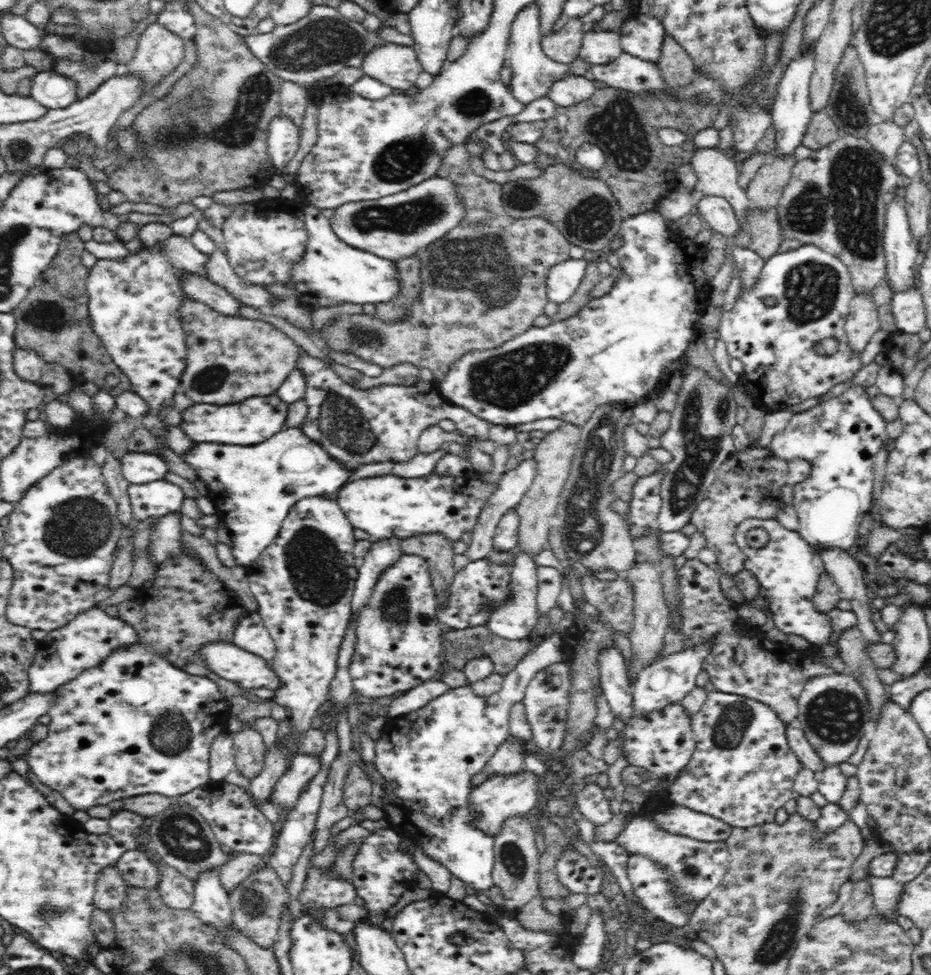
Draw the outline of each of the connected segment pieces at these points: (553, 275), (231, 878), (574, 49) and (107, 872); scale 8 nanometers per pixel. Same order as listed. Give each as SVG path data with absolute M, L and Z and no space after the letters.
M566 260L554 265L549 270L545 286L547 297L556 304L562 304L572 298L580 282L586 274L586 265L589 262L582 260Z
M240 853L219 868L219 879L224 890L234 890L247 876L266 864L266 856Z
M570 18L560 31L541 38L540 46L548 58L562 64L572 63L582 46L582 19Z
M116 866L104 868L96 878L94 906L107 912L118 910L126 898L126 888L128 885Z

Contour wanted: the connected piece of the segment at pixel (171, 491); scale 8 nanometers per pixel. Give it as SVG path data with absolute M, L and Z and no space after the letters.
M165 478L141 485L129 483L128 490L131 511L137 521L180 512L186 498L182 488Z

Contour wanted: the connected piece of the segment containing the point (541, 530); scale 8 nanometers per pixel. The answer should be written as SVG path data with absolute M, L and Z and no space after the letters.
M564 423L554 431L548 432L534 448L532 460L536 462L537 473L528 492L516 506L520 519L517 544L520 546L520 550L527 552L530 557L542 552L544 544L548 543L550 518L557 511L559 498L568 474L570 474L569 470L577 452L577 442L580 440L580 436L581 429L578 425Z

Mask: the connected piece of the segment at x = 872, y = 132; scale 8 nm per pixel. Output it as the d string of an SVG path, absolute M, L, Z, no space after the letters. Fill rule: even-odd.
M877 120L870 126L865 137L886 162L895 164L898 149L904 142L904 128L896 125L893 120Z

